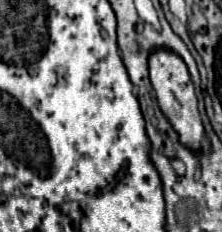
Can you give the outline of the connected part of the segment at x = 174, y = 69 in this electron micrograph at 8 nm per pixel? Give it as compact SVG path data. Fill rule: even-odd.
M160 49L160 51L152 53L152 57L150 57L150 81L152 81L152 87L156 91L156 99L158 99L160 109L164 113L164 117L170 121L170 125L174 127L174 131L178 133L180 141L188 149L200 151L206 133L204 133L204 127L202 127L202 121L198 115L196 93L194 93L190 73L188 73L184 61L180 61L180 57L176 57L174 53L168 53L168 49Z

